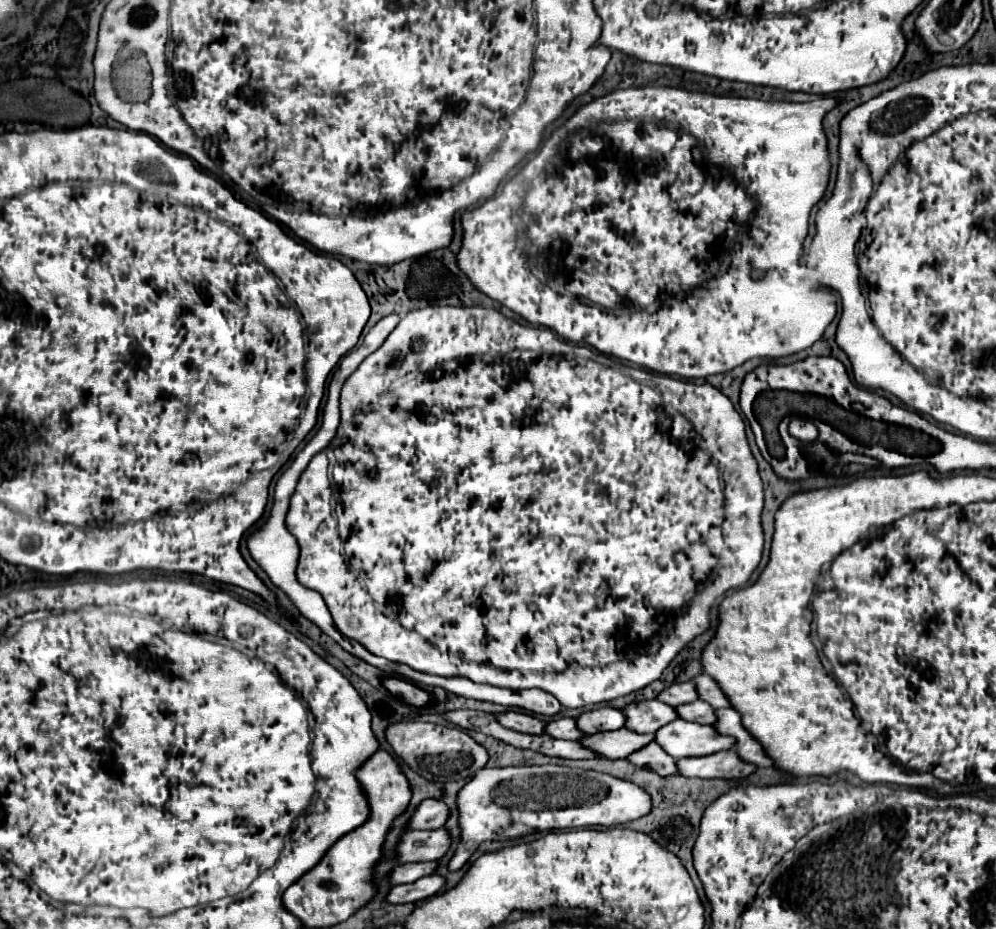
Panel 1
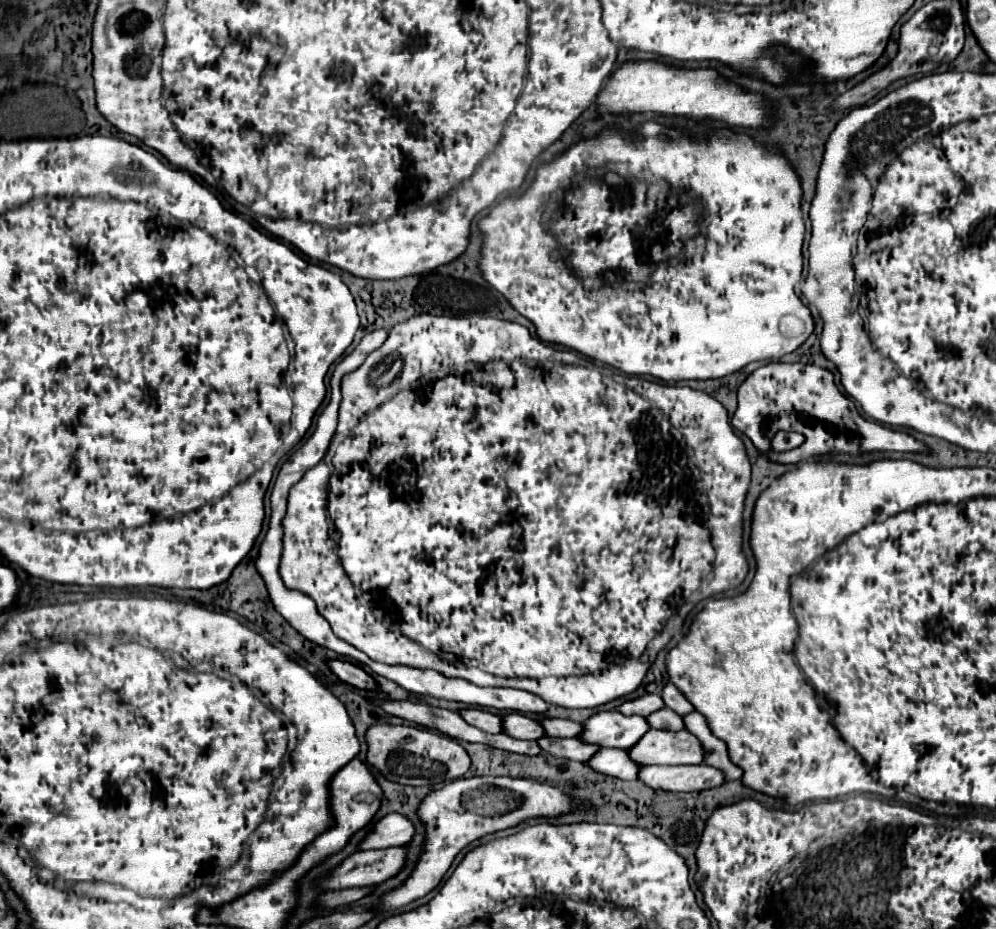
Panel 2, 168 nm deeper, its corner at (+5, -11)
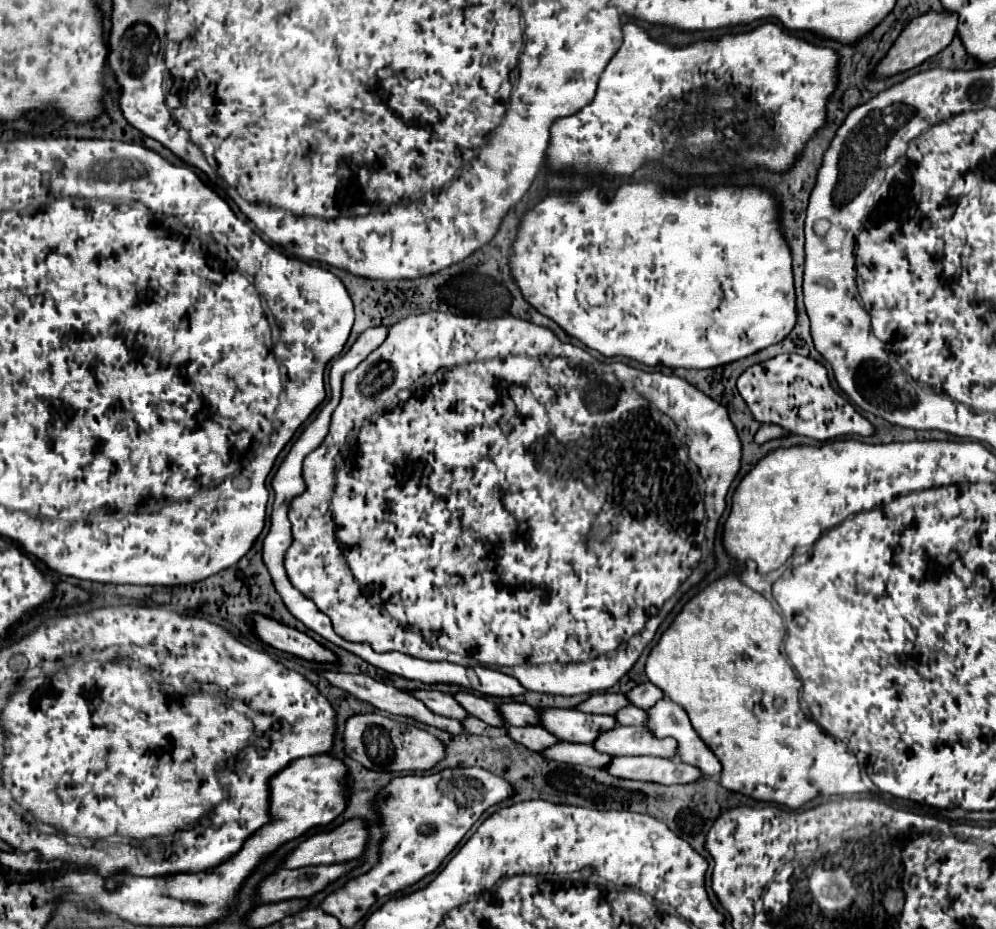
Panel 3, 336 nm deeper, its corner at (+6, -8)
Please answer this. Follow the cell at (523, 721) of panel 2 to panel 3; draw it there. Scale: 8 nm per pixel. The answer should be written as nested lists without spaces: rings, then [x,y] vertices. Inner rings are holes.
[[[458,691],[458,693],[454,693],[452,697],[454,697],[470,715],[482,719],[484,723],[494,725],[494,727],[500,727],[500,725],[502,725],[500,715],[496,713],[496,705],[490,703],[490,701],[486,701],[484,697],[476,697],[476,695],[468,693],[468,691]]]

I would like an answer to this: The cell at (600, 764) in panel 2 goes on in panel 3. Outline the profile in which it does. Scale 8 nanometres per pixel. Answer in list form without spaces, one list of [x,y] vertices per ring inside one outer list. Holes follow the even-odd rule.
[[[558,743],[558,745],[546,747],[544,751],[540,751],[540,755],[544,755],[546,759],[560,761],[560,763],[588,765],[588,767],[596,767],[596,769],[606,767],[608,759],[610,759],[610,757],[604,757],[602,753],[596,753],[596,749],[592,749],[592,745],[568,745],[568,743]]]

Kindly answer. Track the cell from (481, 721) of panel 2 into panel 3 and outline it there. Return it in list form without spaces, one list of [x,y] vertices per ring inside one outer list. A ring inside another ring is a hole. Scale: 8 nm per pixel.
[[[412,689],[408,691],[410,695],[414,695],[416,699],[420,699],[432,713],[436,715],[444,715],[444,717],[452,717],[462,721],[464,717],[468,717],[468,713],[464,713],[464,709],[460,709],[460,705],[456,705],[452,695],[440,693],[440,691],[426,691],[426,689]]]

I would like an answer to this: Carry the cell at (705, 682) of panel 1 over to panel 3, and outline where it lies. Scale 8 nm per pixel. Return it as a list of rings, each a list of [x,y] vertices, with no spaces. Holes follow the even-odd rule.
[[[642,681],[640,685],[632,687],[628,693],[624,693],[626,699],[630,701],[630,705],[636,705],[636,707],[642,707],[642,709],[648,709],[652,707],[658,699],[662,699],[664,695],[660,693],[660,689],[656,689],[656,685],[652,685],[650,681]]]

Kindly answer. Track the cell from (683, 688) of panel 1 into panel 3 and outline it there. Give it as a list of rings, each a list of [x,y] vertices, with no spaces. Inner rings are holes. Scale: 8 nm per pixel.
[[[594,693],[586,701],[576,705],[574,709],[584,711],[584,713],[612,715],[612,713],[616,713],[616,709],[622,709],[626,705],[628,705],[628,701],[626,701],[626,697],[622,693]]]

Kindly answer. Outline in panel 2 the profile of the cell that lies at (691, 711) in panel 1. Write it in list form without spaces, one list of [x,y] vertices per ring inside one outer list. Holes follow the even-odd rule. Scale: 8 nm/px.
[[[663,708],[659,714],[653,712],[653,716],[647,716],[647,720],[649,720],[649,724],[653,728],[661,728],[661,730],[685,730],[683,716],[679,716],[671,708]]]

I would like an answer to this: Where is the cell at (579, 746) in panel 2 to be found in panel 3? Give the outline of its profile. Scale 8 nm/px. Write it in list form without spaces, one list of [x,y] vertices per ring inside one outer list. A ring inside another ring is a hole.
[[[540,725],[508,727],[506,731],[508,731],[508,737],[512,737],[516,743],[520,743],[520,745],[524,745],[530,751],[536,751],[536,753],[540,753],[548,745],[556,743],[556,737],[552,737],[550,733],[544,733],[544,729],[540,729]]]

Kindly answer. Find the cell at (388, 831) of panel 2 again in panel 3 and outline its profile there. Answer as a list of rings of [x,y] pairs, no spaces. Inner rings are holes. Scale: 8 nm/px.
[[[362,819],[344,821],[332,831],[320,831],[292,849],[280,863],[282,869],[304,865],[332,865],[356,859],[366,845],[366,823]]]

